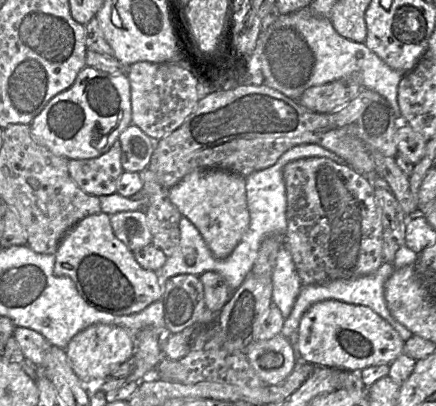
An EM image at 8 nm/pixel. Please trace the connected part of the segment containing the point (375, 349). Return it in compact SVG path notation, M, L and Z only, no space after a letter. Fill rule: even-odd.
M338 300L313 304L300 320L297 337L298 352L303 361L350 372L360 372L374 365L390 365L404 353L405 345L399 333L371 308Z

